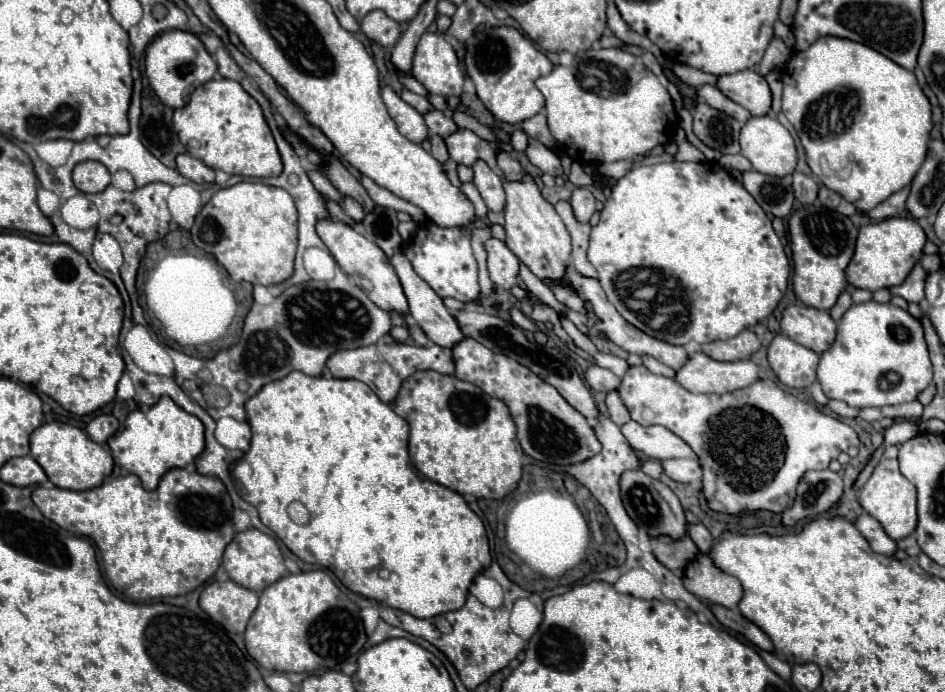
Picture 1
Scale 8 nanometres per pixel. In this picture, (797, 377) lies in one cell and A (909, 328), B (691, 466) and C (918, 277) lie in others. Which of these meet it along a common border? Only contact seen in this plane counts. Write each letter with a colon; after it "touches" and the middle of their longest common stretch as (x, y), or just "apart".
A: touches (817, 367)
B: apart
C: apart

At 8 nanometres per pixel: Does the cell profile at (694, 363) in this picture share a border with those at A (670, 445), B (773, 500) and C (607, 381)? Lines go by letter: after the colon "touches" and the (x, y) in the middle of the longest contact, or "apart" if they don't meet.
A: apart
B: touches (714, 393)
C: apart

